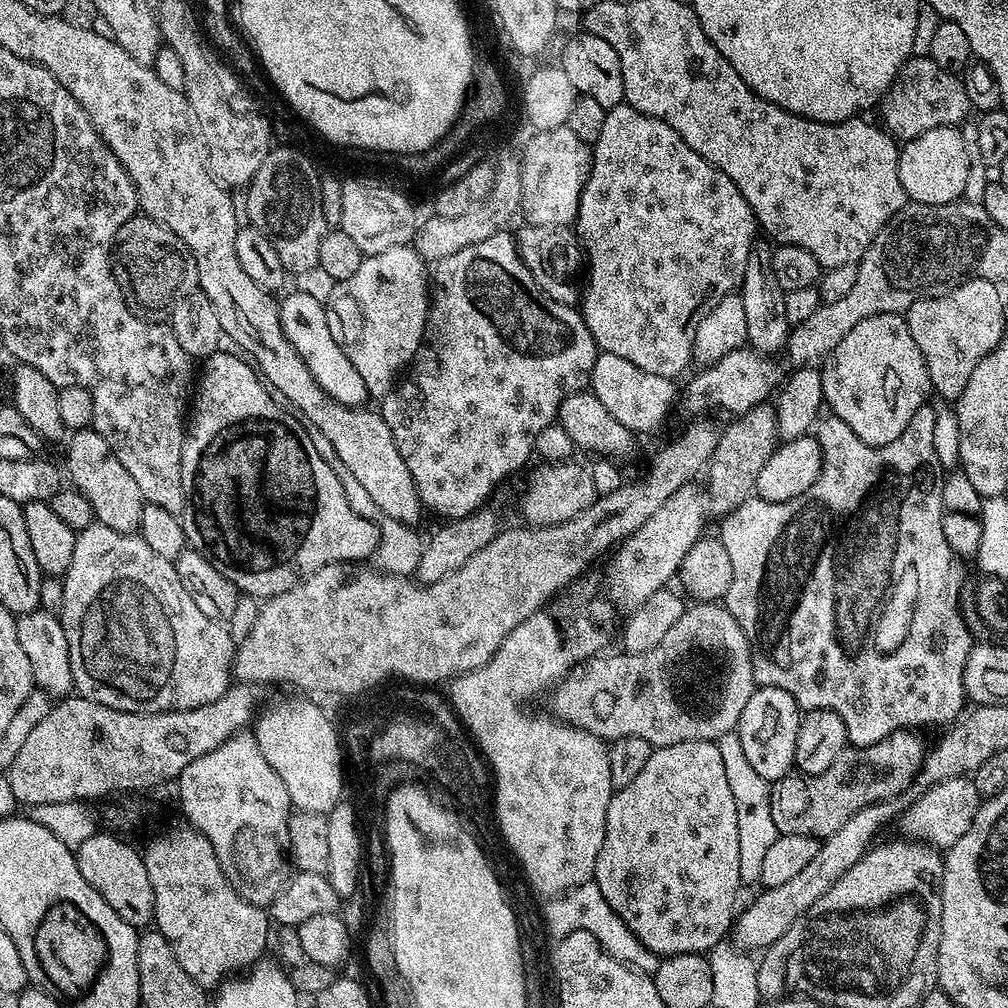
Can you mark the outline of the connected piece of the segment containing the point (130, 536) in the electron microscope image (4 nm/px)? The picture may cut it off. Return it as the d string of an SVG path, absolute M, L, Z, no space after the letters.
M93 522L86 530L76 533L74 542L74 558L70 558L68 572L62 577L64 581L64 601L58 613L62 626L66 630L66 646L70 646L70 674L75 691L85 696L90 702L98 702L102 706L110 706L123 712L177 712L190 710L198 706L206 706L206 702L214 702L214 698L222 698L234 680L232 662L234 659L234 641L227 627L221 621L206 618L198 606L194 606L190 594L186 594L186 586L178 578L175 563L162 554L154 554L150 546L138 534L110 530L110 526L102 526Z

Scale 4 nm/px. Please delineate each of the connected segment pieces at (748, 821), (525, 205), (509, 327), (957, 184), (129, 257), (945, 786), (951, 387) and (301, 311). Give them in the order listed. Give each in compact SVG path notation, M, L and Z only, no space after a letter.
M739 731L722 734L718 741L718 751L722 753L722 763L726 770L726 778L730 782L730 790L734 794L734 806L738 810L738 858L740 859L741 885L756 884L762 874L764 855L778 835L774 820L770 818L770 781L762 778L742 750Z
M567 126L554 130L533 131L524 156L519 159L522 170L522 202L520 212L533 228L538 226L575 225L582 190L592 169L592 150Z
M511 231L495 232L482 242L474 242L474 246L466 246L466 250L458 250L458 254L450 254L450 258L435 261L434 271L430 276L430 303L428 306L428 324L424 327L424 340L412 359L406 375L396 387L383 397L378 411L383 416L386 426L390 426L390 434L394 434L394 442L398 446L398 454L402 454L402 462L406 462L406 470L410 470L410 478L414 478L414 486L420 495L421 505L448 520L460 520L471 512L479 512L485 507L484 499L507 478L516 472L528 459L533 459L536 439L546 426L557 423L562 402L571 392L583 392L589 387L594 370L594 362L598 349L584 317L573 305L554 302L543 290L532 269L522 262L519 250L516 249L516 237Z
M959 127L926 130L926 134L907 141L900 148L900 181L909 201L918 204L949 204L961 199L969 167Z
M143 214L133 216L118 230L116 243L112 245L112 273L126 298L126 306L130 306L135 316L149 322L167 321L174 306L178 306L178 302L182 302L186 294L197 291L198 288L198 266L182 238Z
M968 776L946 778L937 784L931 784L919 793L920 797L912 805L905 807L898 817L898 825L905 837L918 840L921 844L931 844L933 848L947 850L970 830L974 814L978 814L982 798L976 789L975 779Z
M968 280L941 296L923 296L908 307L906 319L926 362L935 395L954 402L966 390L974 366L1005 337L1004 300L997 281Z
M295 290L289 292L285 300L279 301L280 321L286 338L292 343L302 362L306 362L310 374L314 374L314 382L318 382L318 386L322 386L322 390L330 394L330 398L351 408L361 407L369 399L366 382L362 382L358 370L354 370L354 365L350 363L350 358L342 354L342 346L334 342L334 334L330 334L330 322L326 318L325 305L320 304L318 298L310 298L310 294Z

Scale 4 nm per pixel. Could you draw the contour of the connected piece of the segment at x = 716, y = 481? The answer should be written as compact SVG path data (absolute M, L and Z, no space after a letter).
M771 403L756 404L750 410L739 413L736 420L727 429L723 429L718 446L714 450L712 460L708 463L706 477L708 476L708 488L706 487L706 508L716 518L723 518L756 491L758 482L758 470L770 458L770 454L778 447L776 434L776 409Z

